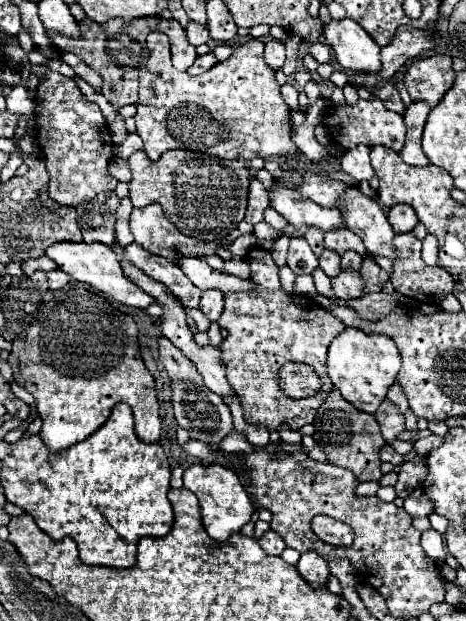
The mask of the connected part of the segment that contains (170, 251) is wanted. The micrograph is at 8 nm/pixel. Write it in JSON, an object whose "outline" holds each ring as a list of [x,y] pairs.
{"outline":[[[152,203],[144,209],[134,209],[130,215],[130,229],[134,235],[134,243],[144,247],[152,255],[166,257],[172,263],[200,253],[216,253],[216,247],[222,245],[220,241],[202,243],[182,235],[164,215],[158,203]]]}

